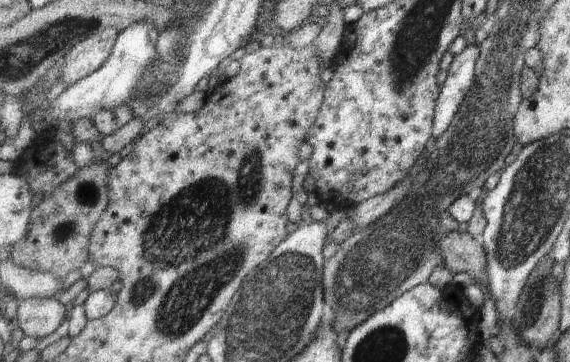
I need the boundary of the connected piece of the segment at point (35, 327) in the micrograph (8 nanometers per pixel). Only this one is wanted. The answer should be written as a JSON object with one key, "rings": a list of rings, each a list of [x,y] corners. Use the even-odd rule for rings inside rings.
{"rings":[[[57,298],[30,299],[18,302],[19,329],[26,336],[40,339],[59,329],[63,319],[68,319],[65,305]]]}

